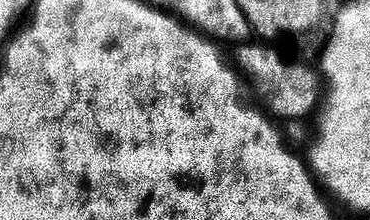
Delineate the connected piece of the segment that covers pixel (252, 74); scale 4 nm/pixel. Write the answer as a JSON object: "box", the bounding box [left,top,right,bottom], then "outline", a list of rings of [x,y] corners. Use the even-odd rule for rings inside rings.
{"box":[235,40,323,120],"outline":[[[249,40],[244,44],[238,45],[237,50],[237,62],[235,66],[238,71],[253,85],[255,93],[261,97],[260,105],[264,107],[266,111],[274,119],[277,120],[288,120],[291,118],[300,118],[302,120],[308,119],[308,114],[318,109],[323,102],[323,78],[316,69],[313,70],[309,66],[304,66],[301,62],[288,62],[279,51],[276,50],[276,45],[266,44],[261,40]]]}

